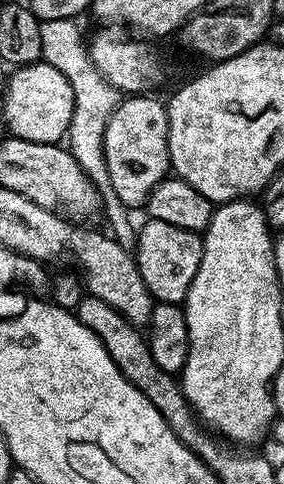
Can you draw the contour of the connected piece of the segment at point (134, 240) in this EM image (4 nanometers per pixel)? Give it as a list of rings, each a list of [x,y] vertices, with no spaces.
[[[59,18],[56,21],[42,20],[40,37],[43,39],[42,60],[53,65],[66,77],[71,84],[75,106],[67,136],[67,146],[72,155],[79,161],[80,167],[87,173],[89,180],[96,185],[97,196],[101,202],[102,212],[106,213],[110,232],[123,249],[134,252],[138,245],[139,233],[148,219],[144,208],[128,208],[125,202],[119,201],[114,186],[111,185],[110,174],[107,170],[105,146],[103,137],[106,135],[107,121],[111,113],[121,103],[123,95],[117,87],[111,85],[96,69],[95,63],[89,57],[88,46],[81,37],[81,31],[76,20]]]

